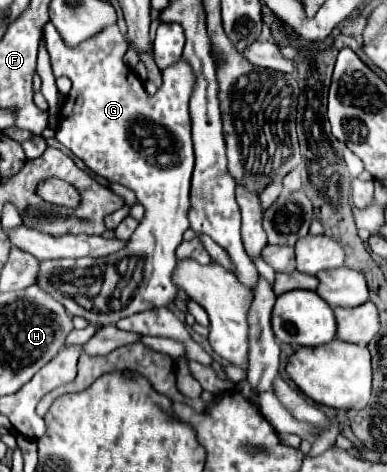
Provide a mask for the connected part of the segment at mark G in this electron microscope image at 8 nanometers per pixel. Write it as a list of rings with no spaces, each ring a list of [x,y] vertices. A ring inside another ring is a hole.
[[[51,22],[43,28],[47,50],[51,56],[51,66],[55,78],[67,76],[73,82],[71,92],[67,94],[67,102],[63,110],[69,110],[67,118],[59,120],[59,128],[55,138],[69,148],[77,158],[81,158],[95,174],[101,174],[109,182],[119,183],[134,191],[138,202],[145,206],[145,220],[139,222],[127,246],[119,252],[101,256],[101,258],[81,258],[81,260],[43,260],[39,262],[37,286],[51,294],[57,302],[65,306],[71,316],[81,316],[91,324],[117,324],[121,318],[153,310],[167,308],[175,302],[179,288],[173,282],[173,272],[177,266],[175,248],[181,244],[183,232],[189,228],[189,190],[191,190],[191,174],[193,174],[193,140],[189,130],[189,90],[193,90],[193,72],[185,62],[175,62],[169,70],[163,72],[163,84],[157,94],[147,94],[143,82],[135,72],[125,66],[123,56],[129,48],[125,36],[121,34],[117,24],[105,26],[101,32],[91,36],[89,40],[67,46],[53,28]],[[111,286],[115,294],[101,294],[101,290]]]

